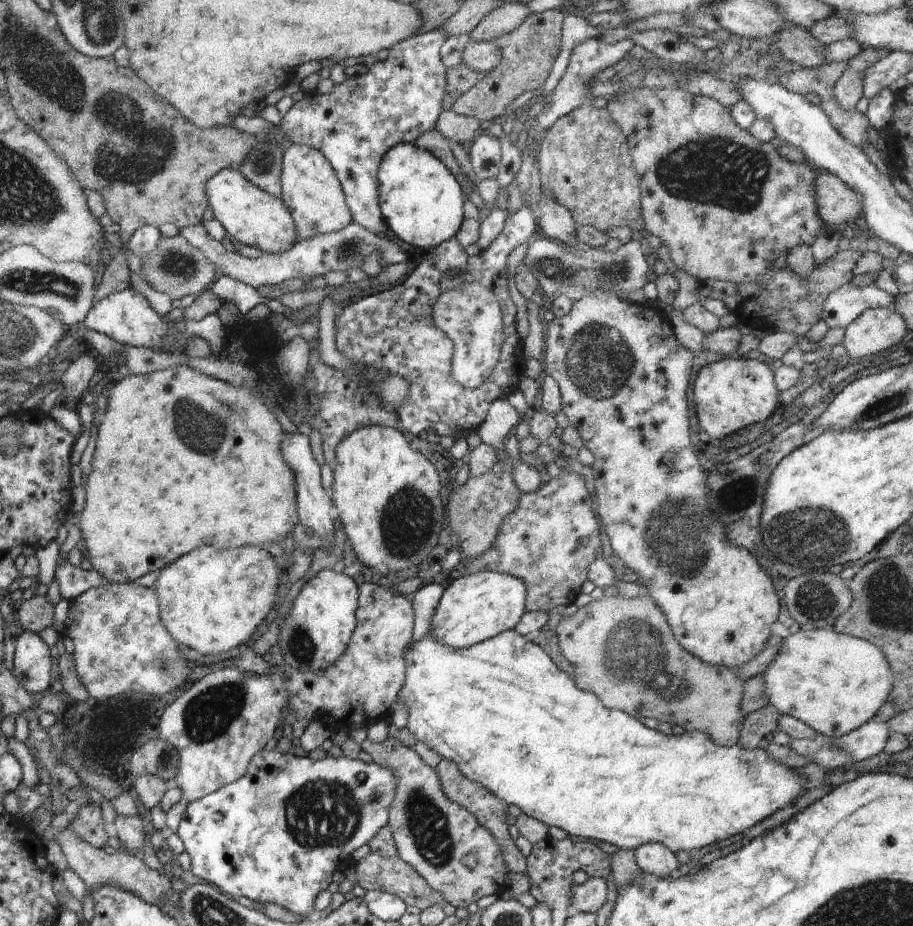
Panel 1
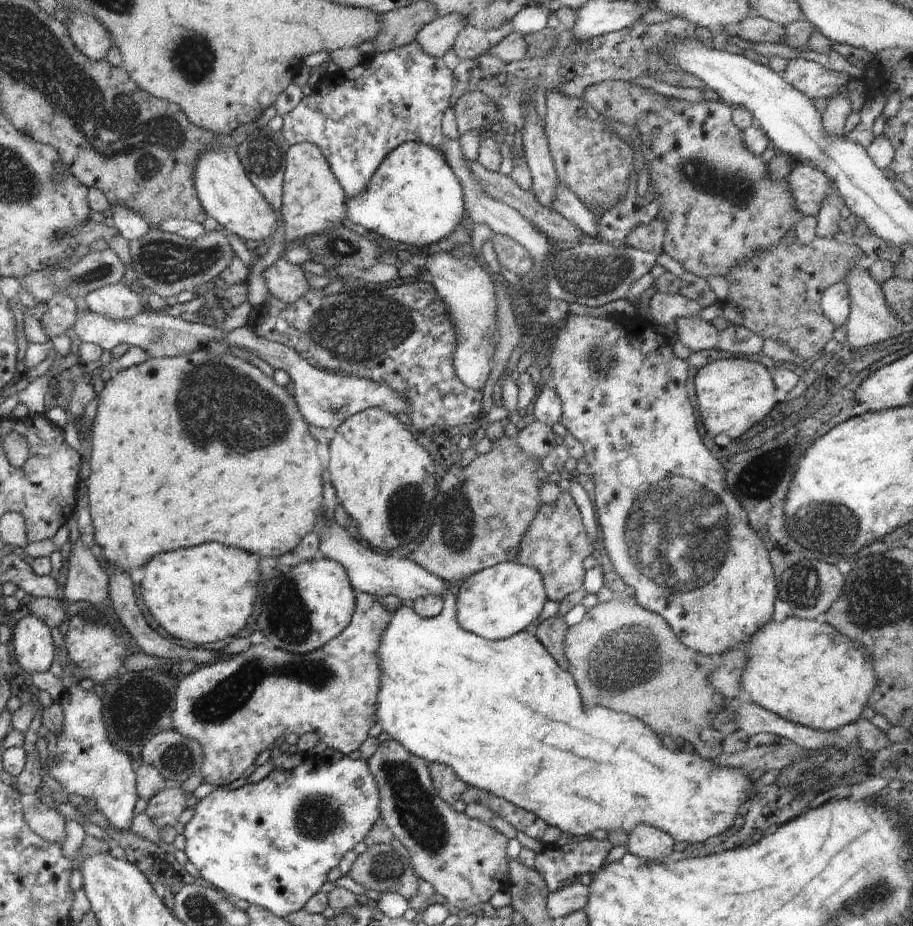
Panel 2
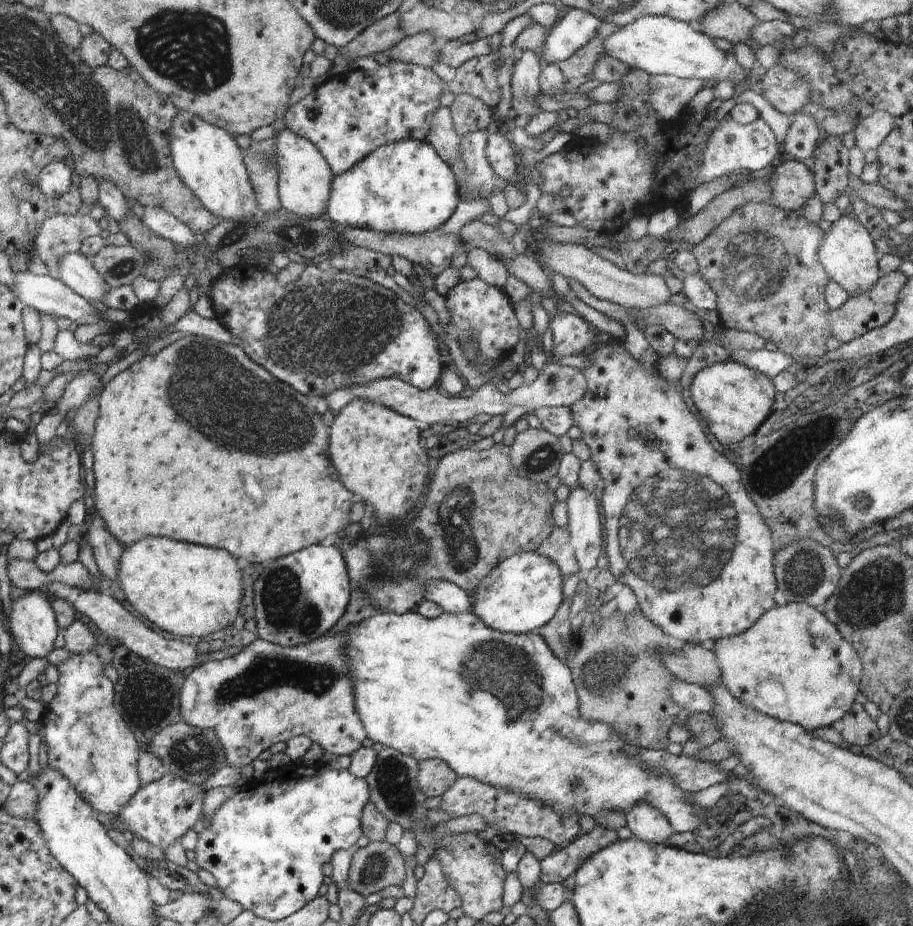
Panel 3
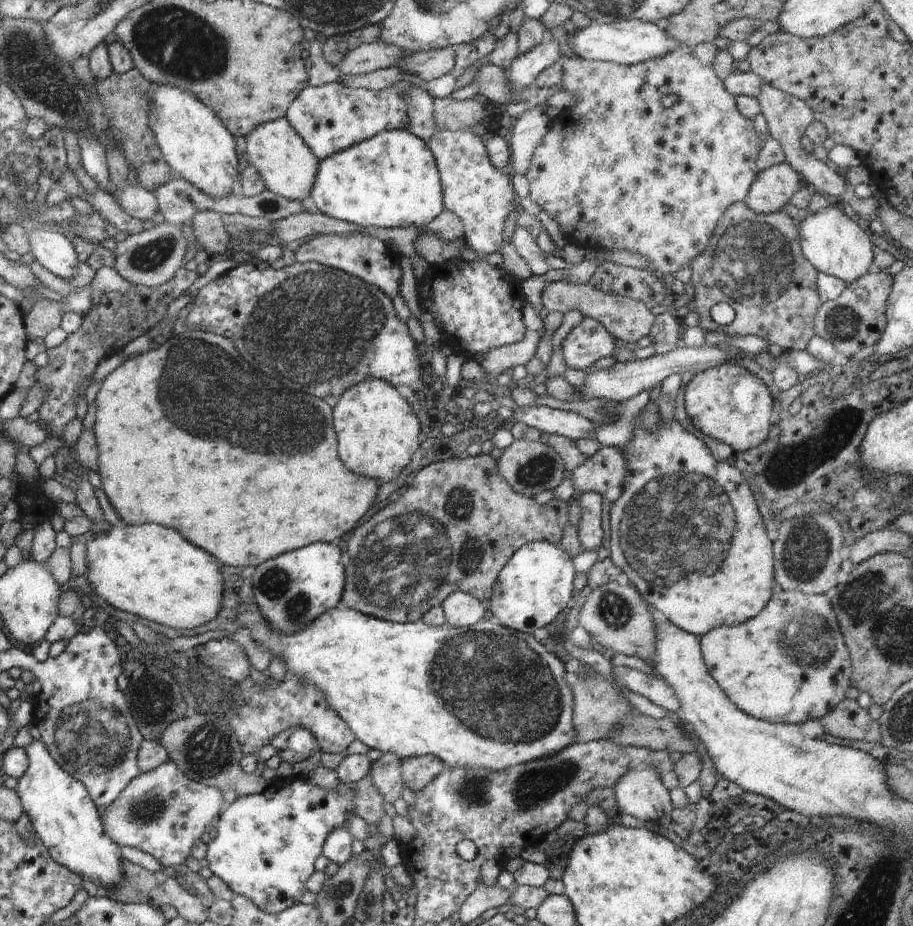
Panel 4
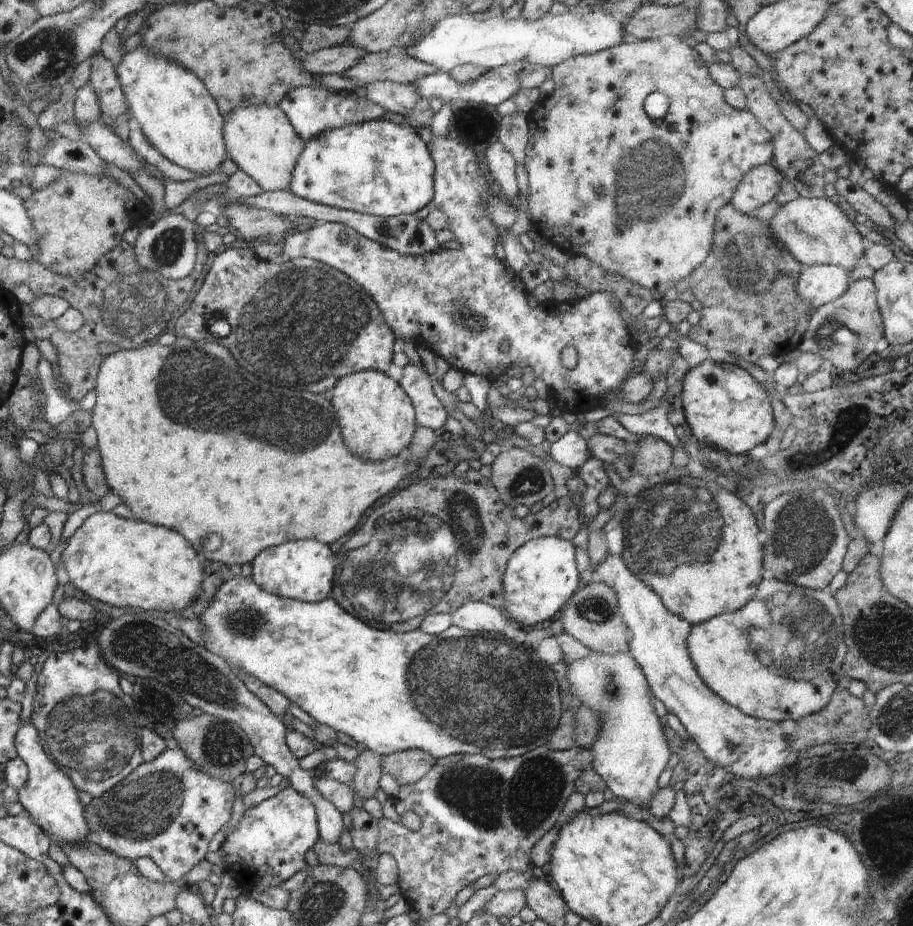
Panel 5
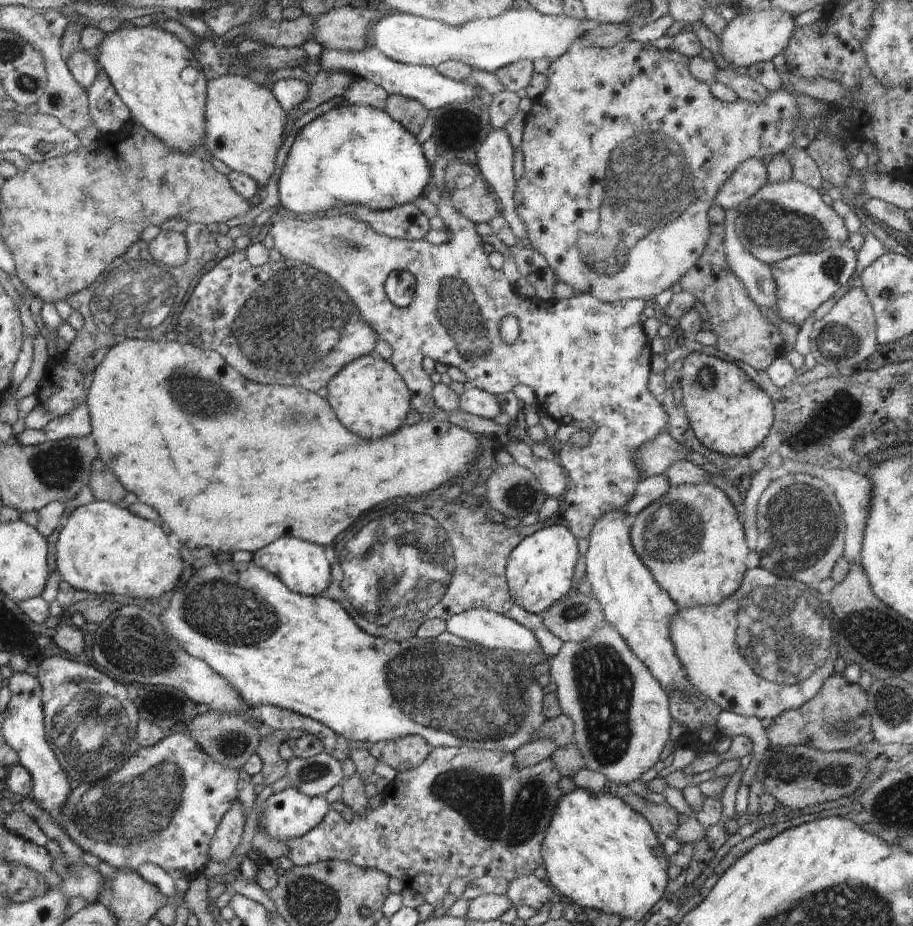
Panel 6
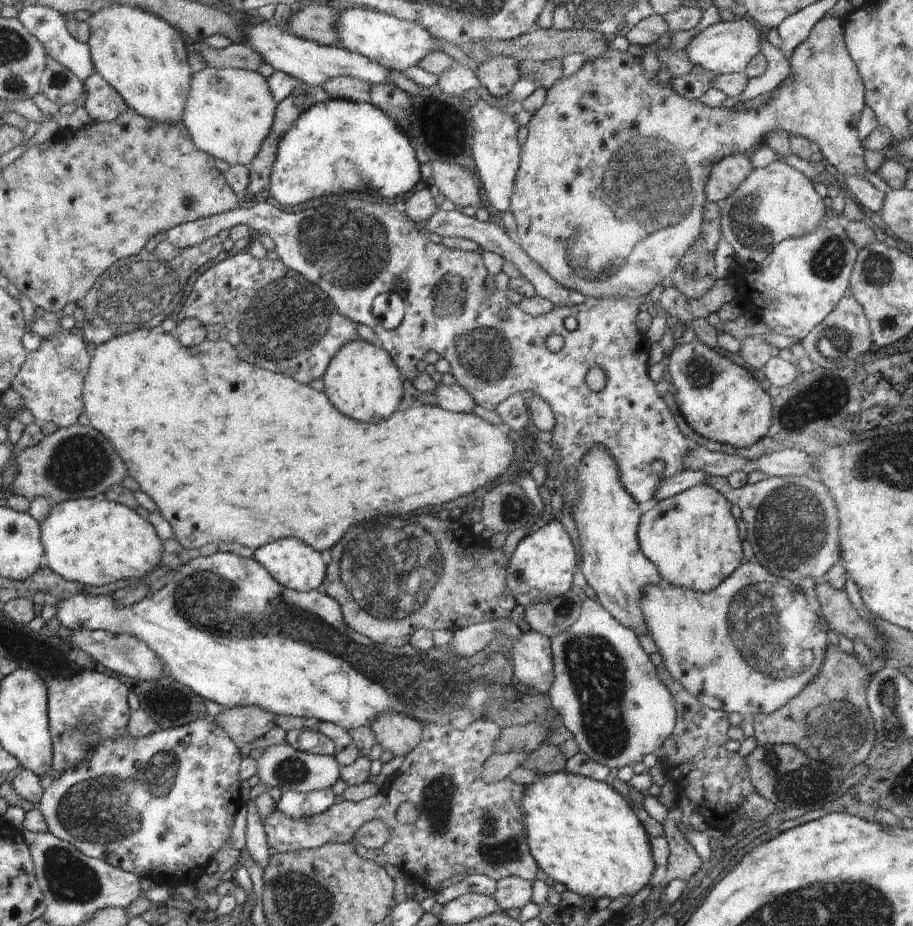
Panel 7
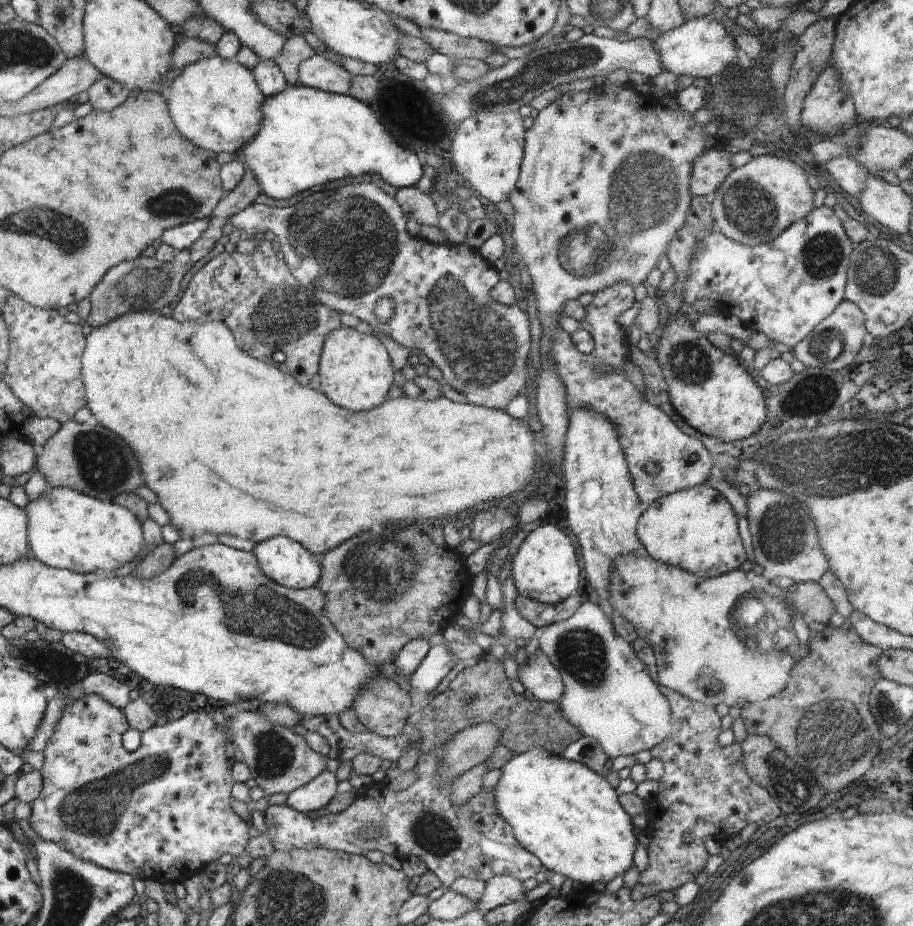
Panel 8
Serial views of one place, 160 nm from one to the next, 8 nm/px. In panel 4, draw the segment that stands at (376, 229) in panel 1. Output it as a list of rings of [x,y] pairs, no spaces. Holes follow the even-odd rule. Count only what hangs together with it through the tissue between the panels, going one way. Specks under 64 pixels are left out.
[[[403,79],[379,91],[350,88],[338,81],[319,87],[306,86],[288,107],[285,118],[321,161],[379,132],[405,129],[410,125],[407,101],[410,86],[411,83]]]

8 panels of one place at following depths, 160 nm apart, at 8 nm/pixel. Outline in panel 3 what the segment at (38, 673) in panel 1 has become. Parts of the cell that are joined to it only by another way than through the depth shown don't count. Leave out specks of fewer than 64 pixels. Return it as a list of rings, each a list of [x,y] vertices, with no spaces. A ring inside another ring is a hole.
[[[44,590],[29,591],[18,600],[12,599],[12,612],[10,612],[10,636],[18,644],[23,655],[34,659],[45,659],[53,650],[56,636],[60,632],[57,620],[52,610],[51,597]]]

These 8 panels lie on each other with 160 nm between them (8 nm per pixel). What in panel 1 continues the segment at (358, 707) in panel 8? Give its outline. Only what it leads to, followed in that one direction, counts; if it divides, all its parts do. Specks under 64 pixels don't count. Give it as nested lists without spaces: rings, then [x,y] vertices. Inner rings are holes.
[[[442,759],[435,769],[441,780],[441,787],[452,802],[457,802],[463,806],[468,812],[471,812],[476,820],[495,838],[495,841],[501,848],[505,863],[510,871],[522,872],[527,874],[527,864],[525,856],[518,850],[515,841],[510,838],[508,833],[508,817],[509,805],[500,800],[491,790],[485,789],[480,783],[474,782],[472,779],[466,778],[460,769],[451,760]]]

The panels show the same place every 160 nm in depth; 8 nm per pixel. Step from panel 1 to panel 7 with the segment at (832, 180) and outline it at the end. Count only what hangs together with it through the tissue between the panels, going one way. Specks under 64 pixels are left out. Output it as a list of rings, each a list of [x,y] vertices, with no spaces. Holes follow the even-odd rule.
[[[746,154],[723,158],[712,167],[708,177],[705,186],[707,200],[713,203],[726,200],[753,170]]]

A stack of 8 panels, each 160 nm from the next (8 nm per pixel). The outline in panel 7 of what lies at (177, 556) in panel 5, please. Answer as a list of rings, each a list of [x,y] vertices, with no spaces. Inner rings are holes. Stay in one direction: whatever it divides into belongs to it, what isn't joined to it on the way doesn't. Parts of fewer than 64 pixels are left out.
[[[103,497],[74,499],[52,506],[40,532],[52,572],[82,586],[102,586],[130,578],[148,580],[164,554],[162,540],[148,520]]]

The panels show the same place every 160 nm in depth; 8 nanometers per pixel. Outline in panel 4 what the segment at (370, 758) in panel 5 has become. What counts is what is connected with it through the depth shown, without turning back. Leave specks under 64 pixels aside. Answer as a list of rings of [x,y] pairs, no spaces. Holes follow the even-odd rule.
[[[368,773],[362,780],[355,783],[355,814],[367,824],[376,826],[385,815],[384,800],[378,789],[372,786],[371,776]]]

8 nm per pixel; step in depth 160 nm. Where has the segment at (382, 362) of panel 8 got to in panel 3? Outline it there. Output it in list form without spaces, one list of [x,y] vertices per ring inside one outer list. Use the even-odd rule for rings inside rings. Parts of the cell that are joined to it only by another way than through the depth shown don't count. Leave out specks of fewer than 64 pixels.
[[[355,400],[346,405],[329,428],[330,462],[340,482],[366,506],[368,514],[380,525],[402,520],[410,512],[423,508],[427,484],[433,467],[424,447],[420,444],[418,422],[398,414],[395,410],[368,401]]]

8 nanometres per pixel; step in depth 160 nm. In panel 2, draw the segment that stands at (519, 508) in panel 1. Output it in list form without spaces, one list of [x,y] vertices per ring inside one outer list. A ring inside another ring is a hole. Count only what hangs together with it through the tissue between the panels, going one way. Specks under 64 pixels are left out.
[[[561,490],[553,503],[542,502],[520,542],[521,545],[512,561],[539,571],[547,600],[561,602],[568,594],[583,589],[586,570],[582,561],[594,552],[595,546],[588,539],[580,511],[570,493]]]

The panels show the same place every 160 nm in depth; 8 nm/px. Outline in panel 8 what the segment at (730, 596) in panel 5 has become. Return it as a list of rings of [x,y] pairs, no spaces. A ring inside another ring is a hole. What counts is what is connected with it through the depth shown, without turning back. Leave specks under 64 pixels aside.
[[[700,484],[674,491],[658,498],[645,508],[637,522],[637,535],[646,554],[665,565],[681,568],[701,579],[711,579],[740,569],[747,559],[742,539],[738,533],[737,514],[732,505],[714,487]]]

